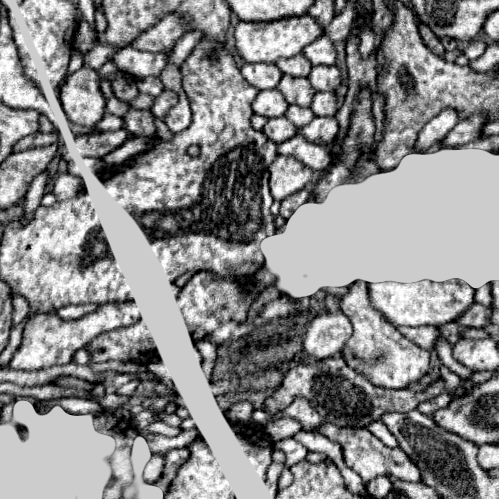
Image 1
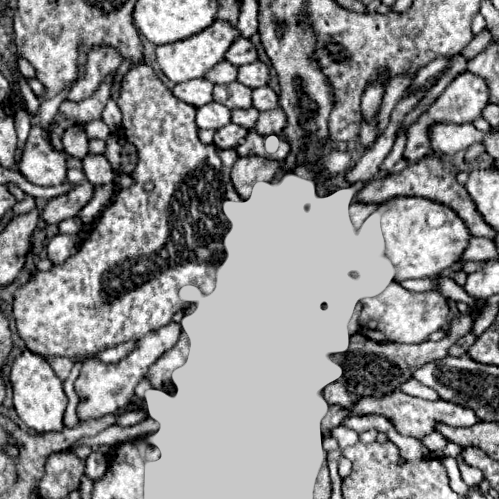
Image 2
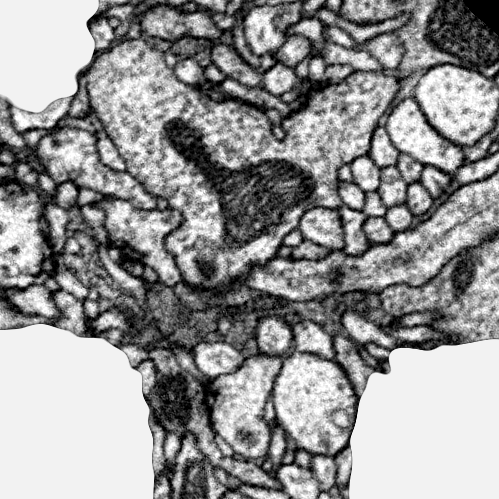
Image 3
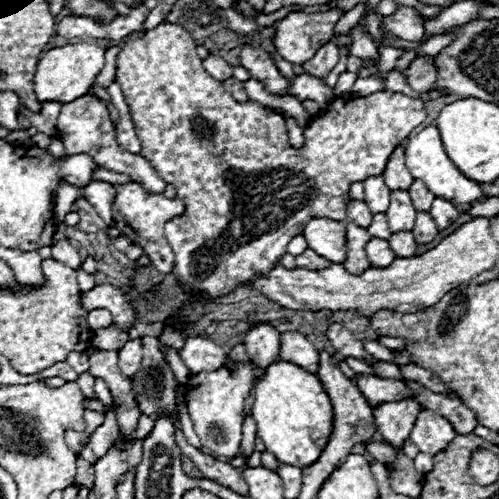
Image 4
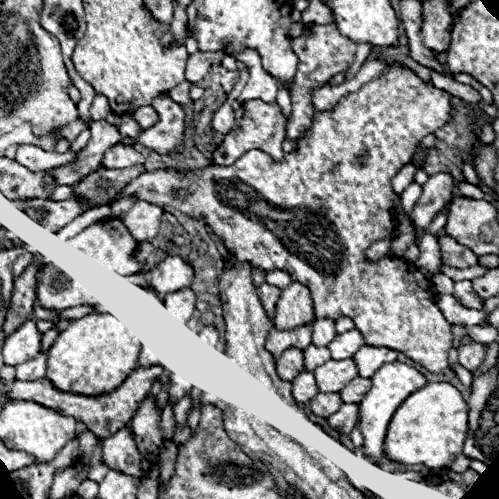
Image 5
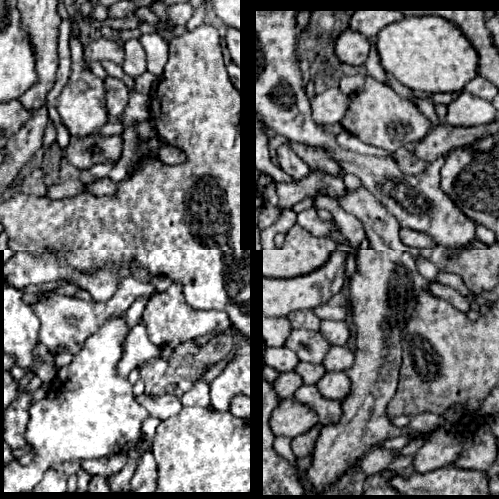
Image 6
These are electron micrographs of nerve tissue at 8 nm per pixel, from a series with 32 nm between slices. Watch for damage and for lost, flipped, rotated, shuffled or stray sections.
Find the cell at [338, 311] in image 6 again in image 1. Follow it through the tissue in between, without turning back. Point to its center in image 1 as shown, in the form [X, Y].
[323, 52]

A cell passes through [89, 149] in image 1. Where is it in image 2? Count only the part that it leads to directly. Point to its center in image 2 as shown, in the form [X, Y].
[58, 209]

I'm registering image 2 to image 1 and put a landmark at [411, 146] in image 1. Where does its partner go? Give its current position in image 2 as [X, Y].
[357, 111]

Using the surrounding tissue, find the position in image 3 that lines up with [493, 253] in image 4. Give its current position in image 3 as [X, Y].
[491, 216]

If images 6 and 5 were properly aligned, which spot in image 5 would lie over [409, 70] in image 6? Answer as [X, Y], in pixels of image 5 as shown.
[92, 332]

